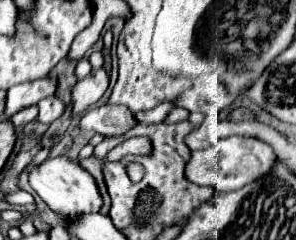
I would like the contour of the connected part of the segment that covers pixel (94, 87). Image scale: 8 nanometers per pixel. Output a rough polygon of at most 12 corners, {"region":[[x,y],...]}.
{"region":[[105,69],[91,71],[73,89],[73,115],[97,103],[107,87]]}

